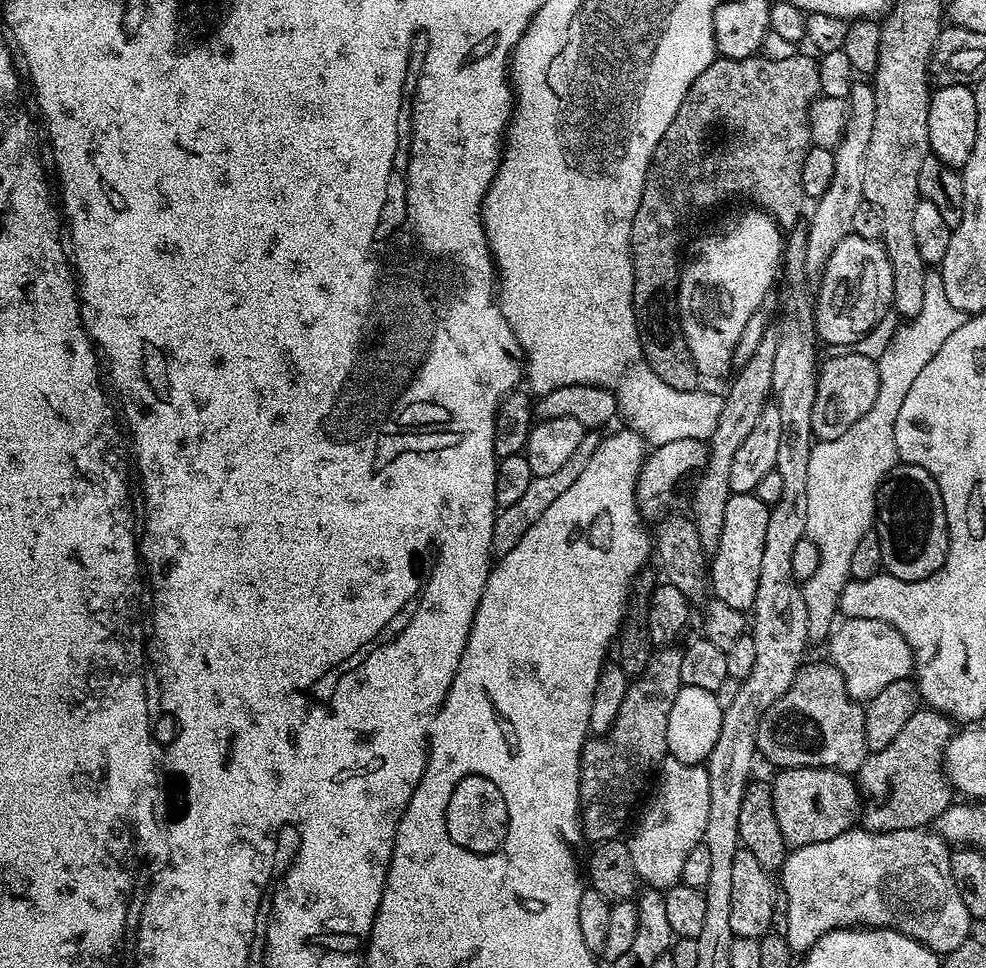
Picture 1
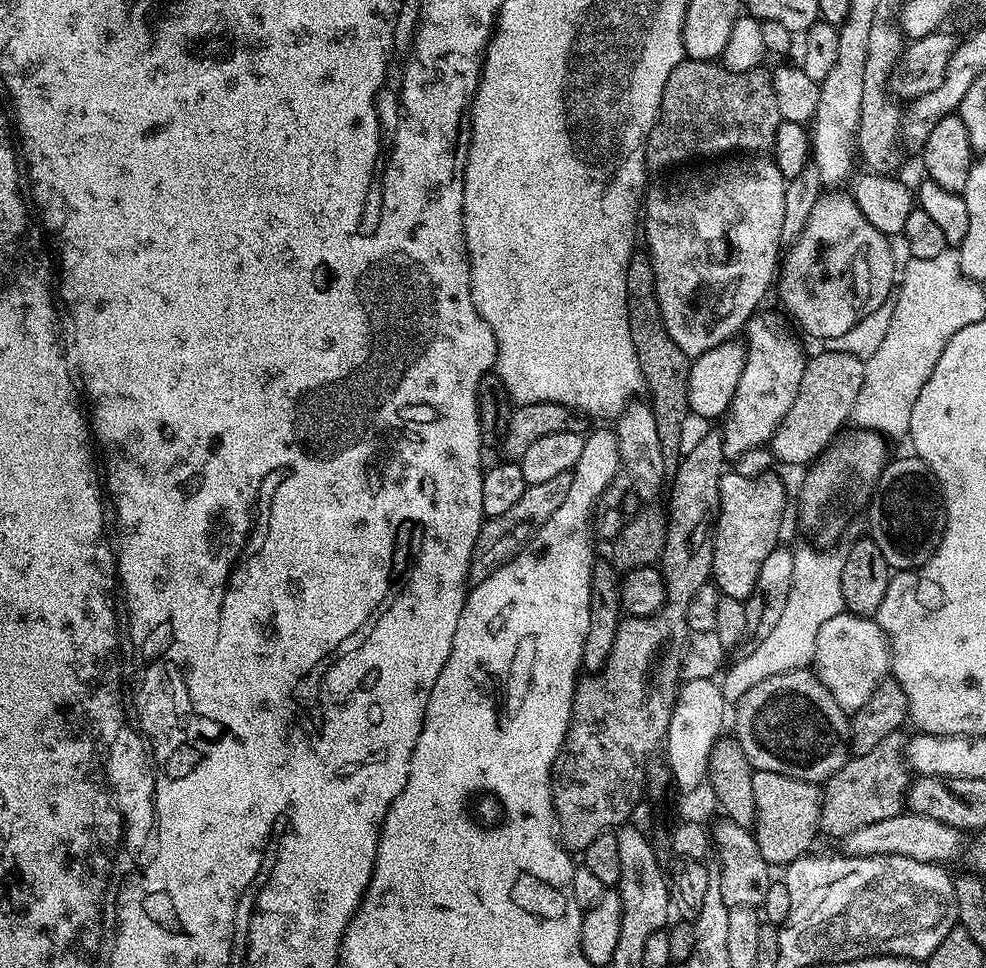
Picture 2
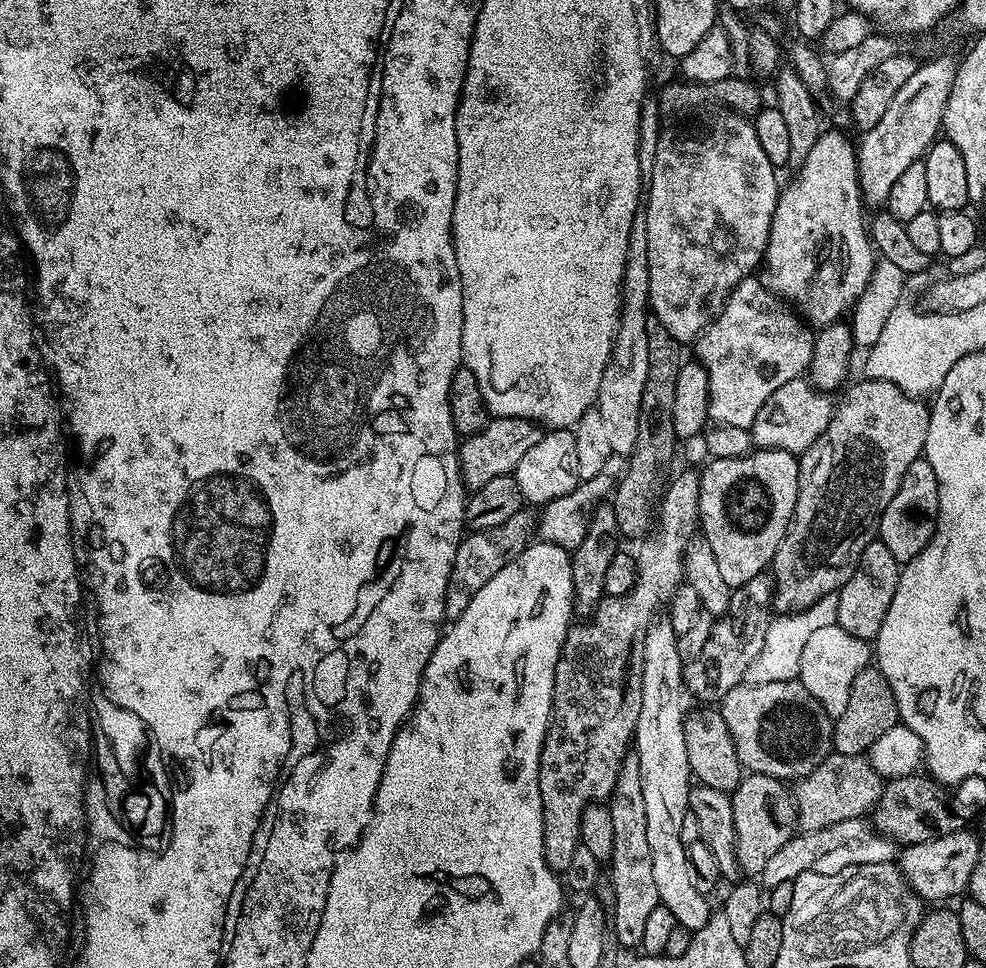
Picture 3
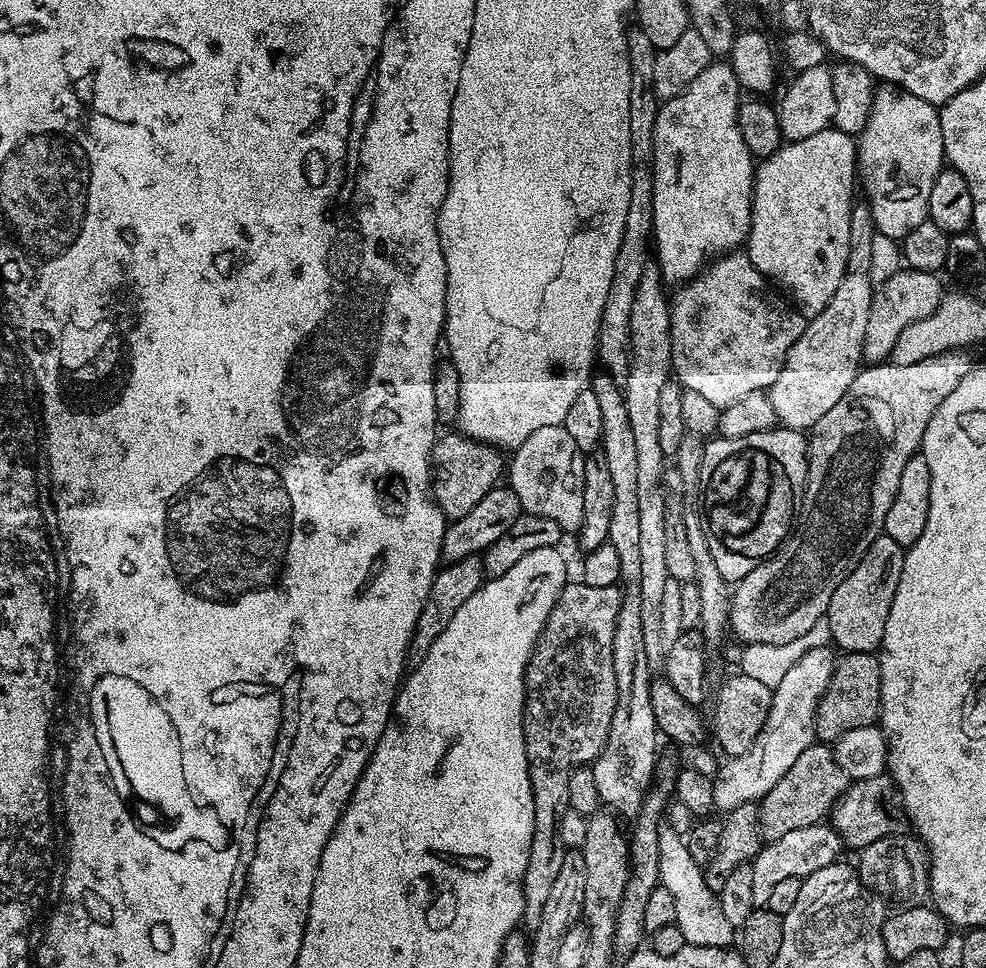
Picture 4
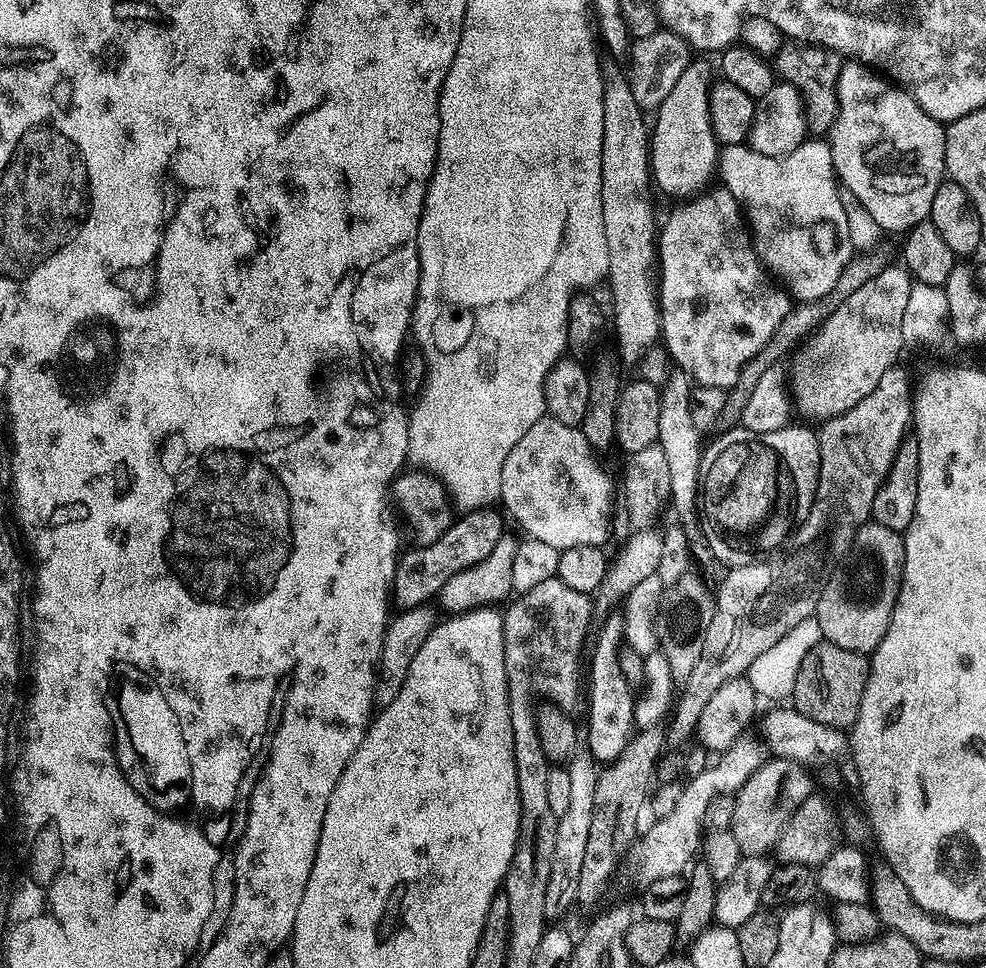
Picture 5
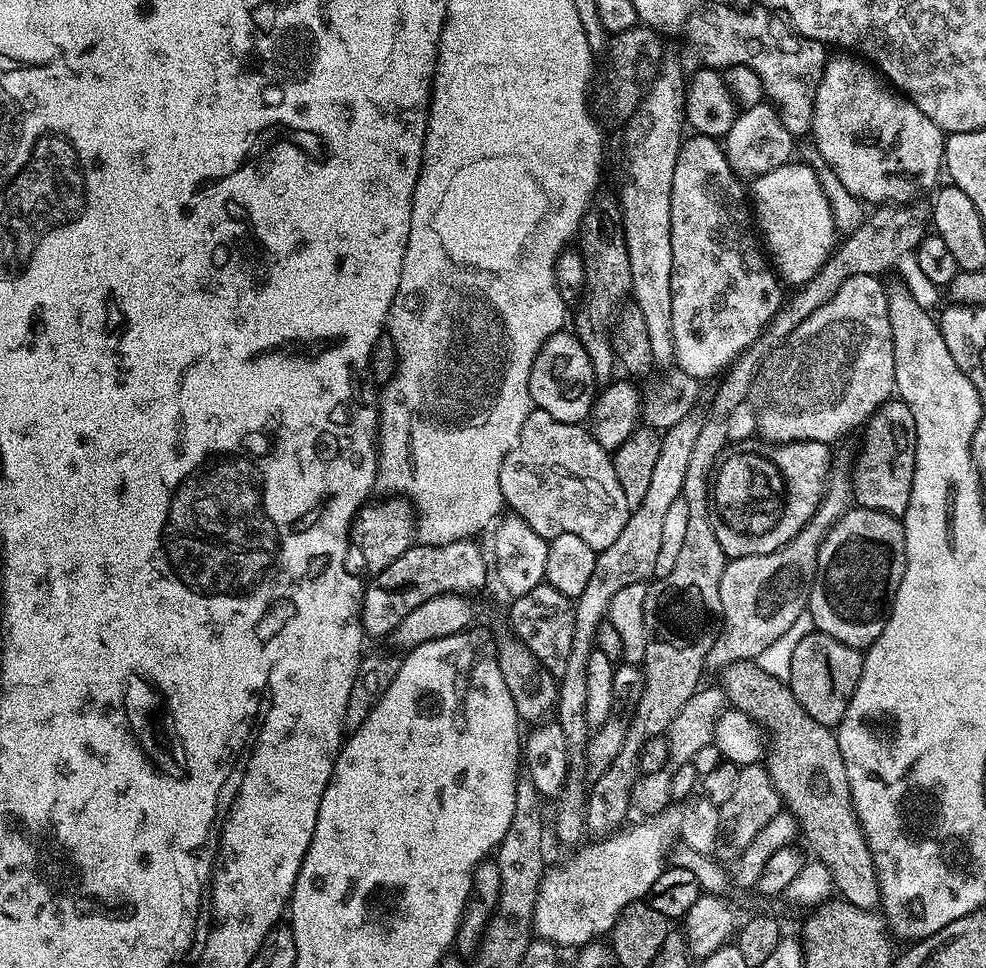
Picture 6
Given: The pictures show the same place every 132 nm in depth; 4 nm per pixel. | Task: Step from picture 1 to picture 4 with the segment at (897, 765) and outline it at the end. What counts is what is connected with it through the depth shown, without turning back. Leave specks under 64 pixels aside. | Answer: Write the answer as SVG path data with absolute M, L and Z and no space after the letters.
M817 742L802 750L794 766L790 766L790 770L786 770L786 774L782 774L782 779L775 784L774 790L759 801L761 837L765 841L777 840L782 838L782 834L790 834L790 830L802 830L802 826L821 823L831 813L849 783L848 775L842 766L838 766L827 743Z

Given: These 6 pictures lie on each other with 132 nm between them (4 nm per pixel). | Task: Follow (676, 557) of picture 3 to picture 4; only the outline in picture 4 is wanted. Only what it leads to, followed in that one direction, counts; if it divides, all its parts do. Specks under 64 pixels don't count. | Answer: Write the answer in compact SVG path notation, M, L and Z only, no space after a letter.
M583 582L565 584L562 594L558 594L558 602L554 602L554 608L546 618L546 626L524 671L524 737L534 794L534 838L530 842L530 858L524 875L522 924L528 930L538 926L542 910L546 902L550 902L550 889L562 871L566 849L560 841L558 824L568 803L567 783L573 769L591 765L600 757L610 734L610 718L614 718L614 706L618 702L618 686L614 678L614 630L623 601L624 593L617 586L586 586Z

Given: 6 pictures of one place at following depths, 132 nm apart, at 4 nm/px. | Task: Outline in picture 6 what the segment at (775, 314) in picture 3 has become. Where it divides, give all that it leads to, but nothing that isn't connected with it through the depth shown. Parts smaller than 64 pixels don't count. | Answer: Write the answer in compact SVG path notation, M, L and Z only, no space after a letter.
M692 134L689 137L681 143L680 153L676 155L674 186L670 186L670 250L674 250L670 322L674 330L675 367L695 380L707 382L711 376L719 377L759 338L761 330L767 327L781 306L782 284L766 263L754 231L745 185L744 188L740 185L741 177L729 164L721 141L715 136Z

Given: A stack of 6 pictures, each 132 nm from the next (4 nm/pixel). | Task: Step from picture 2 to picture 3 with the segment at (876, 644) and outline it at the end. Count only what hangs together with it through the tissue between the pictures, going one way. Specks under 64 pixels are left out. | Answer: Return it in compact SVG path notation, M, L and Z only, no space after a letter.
M839 624L822 626L806 642L800 659L799 680L804 683L806 690L818 698L818 702L830 717L838 717L846 710L846 702L850 702L850 686L854 686L854 678L863 668L869 667L874 652L869 641L854 638L854 634L846 634Z

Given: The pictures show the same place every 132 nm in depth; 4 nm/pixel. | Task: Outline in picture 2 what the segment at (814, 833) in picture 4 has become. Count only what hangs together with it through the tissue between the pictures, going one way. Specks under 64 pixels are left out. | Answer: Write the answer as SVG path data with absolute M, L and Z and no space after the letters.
M907 810L894 818L886 818L886 822L876 822L874 826L864 826L854 834L843 837L843 851L850 856L881 856L882 854L898 854L902 858L914 858L918 862L944 864L948 860L956 860L966 852L965 833L954 826L946 826L935 818L922 818L922 814L914 814Z

